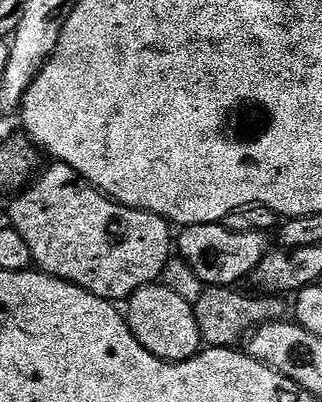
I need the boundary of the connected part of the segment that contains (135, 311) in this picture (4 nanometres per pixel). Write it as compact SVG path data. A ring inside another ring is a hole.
M162 282L147 284L129 297L125 304L125 319L131 333L153 354L162 360L178 362L199 355L203 338L198 330L193 305L178 297Z

